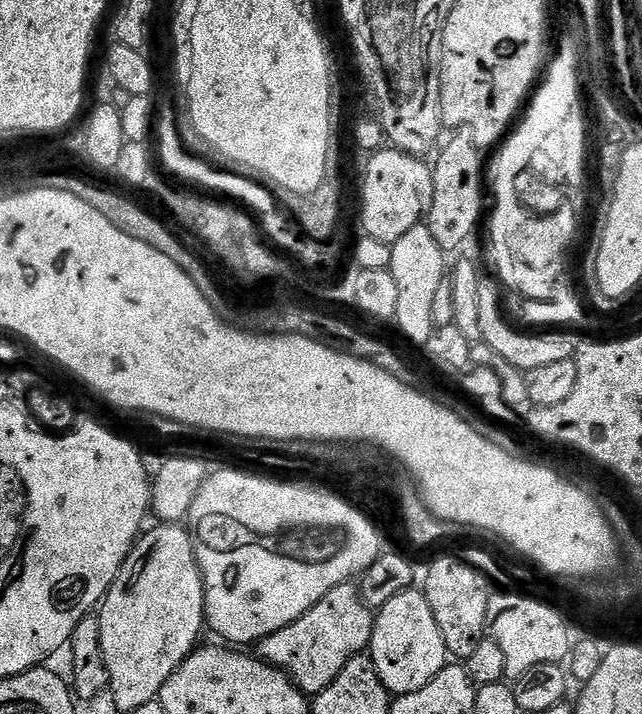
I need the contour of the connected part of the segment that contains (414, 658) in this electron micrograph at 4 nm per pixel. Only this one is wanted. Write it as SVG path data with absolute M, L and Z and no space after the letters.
M423 591L394 594L394 598L375 613L370 655L378 670L378 678L382 678L389 692L396 696L422 690L430 678L449 667L448 647L442 642L442 630L438 630L438 622L434 622L434 610L430 610L430 602Z

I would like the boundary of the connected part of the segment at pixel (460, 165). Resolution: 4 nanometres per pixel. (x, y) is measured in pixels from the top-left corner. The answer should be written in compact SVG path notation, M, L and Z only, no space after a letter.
M467 135L453 136L456 137L444 149L439 149L440 157L432 168L434 198L426 213L426 223L434 242L445 250L460 248L471 238L480 220L480 207L484 204L484 196L480 193L480 183L484 180L484 172L480 169L481 149Z

